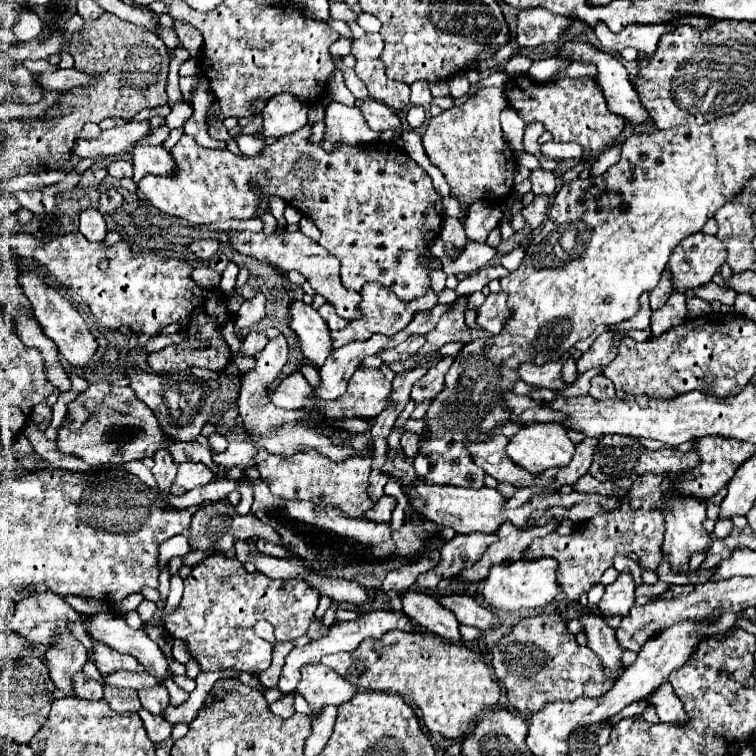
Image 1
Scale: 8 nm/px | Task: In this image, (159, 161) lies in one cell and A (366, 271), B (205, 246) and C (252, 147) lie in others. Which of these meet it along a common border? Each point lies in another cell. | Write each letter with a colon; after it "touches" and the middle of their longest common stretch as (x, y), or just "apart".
A: touches (160, 174)
B: apart
C: apart

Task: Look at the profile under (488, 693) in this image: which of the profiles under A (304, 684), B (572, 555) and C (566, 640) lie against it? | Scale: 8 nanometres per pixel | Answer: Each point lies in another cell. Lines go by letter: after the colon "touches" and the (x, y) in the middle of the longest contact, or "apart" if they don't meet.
A: touches (340, 675)
B: apart
C: touches (495, 678)

